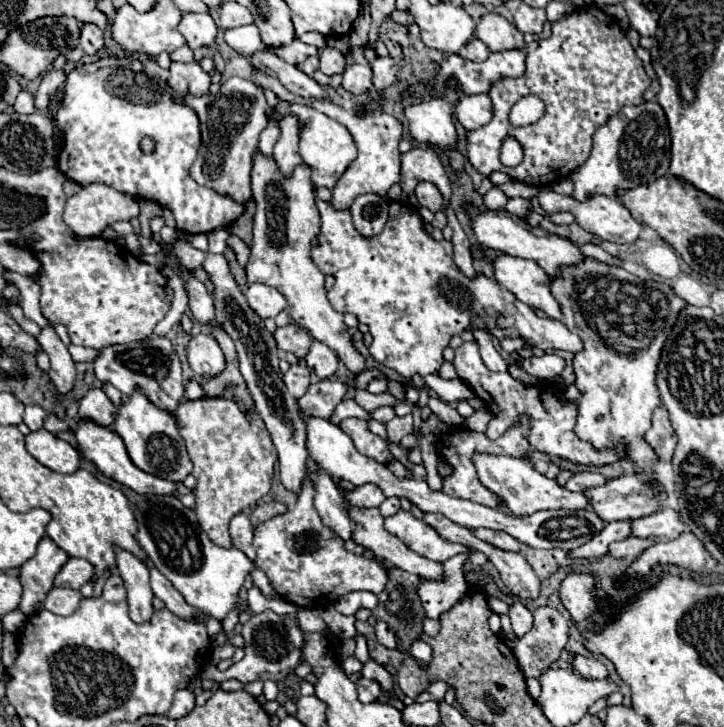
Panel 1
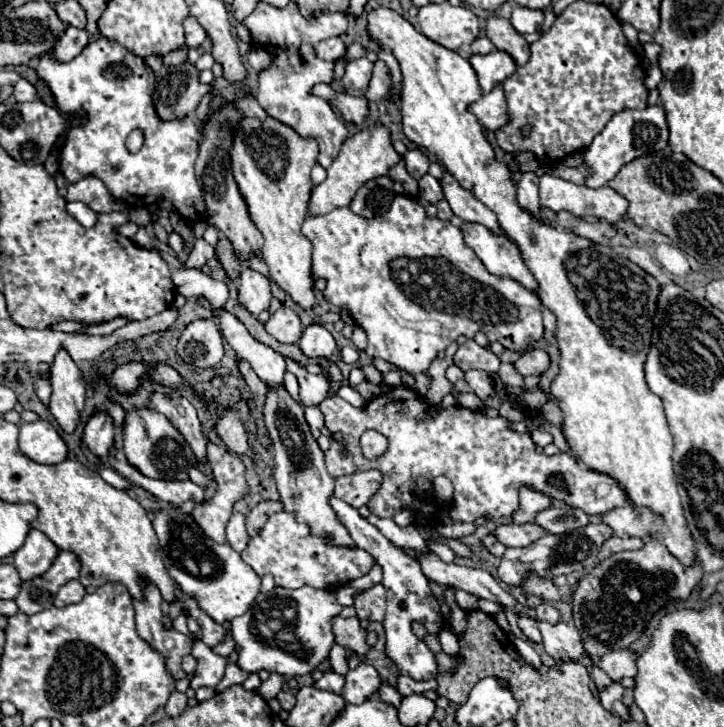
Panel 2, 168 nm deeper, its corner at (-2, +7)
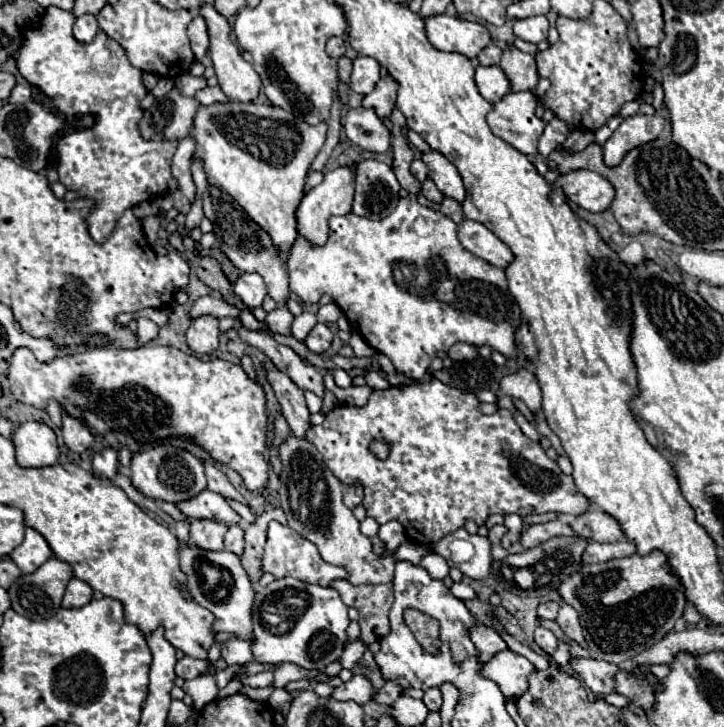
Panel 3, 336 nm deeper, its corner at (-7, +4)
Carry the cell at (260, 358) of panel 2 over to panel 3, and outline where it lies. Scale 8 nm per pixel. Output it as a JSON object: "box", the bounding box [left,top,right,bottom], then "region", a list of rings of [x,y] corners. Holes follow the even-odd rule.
{"box":[267,368,311,438],"region":[[[267,368],[267,378],[275,390],[275,396],[283,408],[283,416],[293,436],[305,438],[311,424],[309,424],[309,410],[307,410],[303,392],[279,368]]]}

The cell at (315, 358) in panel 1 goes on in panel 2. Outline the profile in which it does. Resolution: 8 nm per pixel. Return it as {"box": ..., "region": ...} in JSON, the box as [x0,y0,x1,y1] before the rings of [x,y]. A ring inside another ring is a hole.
{"box":[298,325,336,359],"region":[[[310,325],[310,327],[306,327],[298,345],[300,345],[302,353],[308,359],[318,359],[318,357],[330,359],[334,355],[334,351],[336,351],[334,337],[322,325]]]}

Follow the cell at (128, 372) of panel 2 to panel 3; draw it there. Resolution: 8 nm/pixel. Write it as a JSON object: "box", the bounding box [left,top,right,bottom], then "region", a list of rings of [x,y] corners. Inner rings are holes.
{"box":[7,346,269,492],"region":[[[139,346],[135,350],[95,348],[61,354],[49,362],[39,362],[29,348],[17,348],[7,360],[7,382],[11,394],[23,404],[45,410],[47,402],[55,400],[67,416],[81,420],[97,436],[121,430],[147,446],[183,436],[201,446],[215,462],[233,468],[243,478],[247,490],[259,492],[267,488],[269,466],[263,456],[267,448],[267,398],[263,388],[249,380],[239,364],[221,358],[201,360],[171,346]]]}

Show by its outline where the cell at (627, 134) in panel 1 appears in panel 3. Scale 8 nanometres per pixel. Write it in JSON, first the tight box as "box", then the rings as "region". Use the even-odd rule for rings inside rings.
{"box":[603,114,665,166],"region":[[[635,114],[625,118],[619,128],[611,134],[611,138],[603,144],[603,160],[607,166],[617,166],[623,156],[637,148],[643,146],[655,138],[659,138],[659,134],[665,128],[665,118],[653,114]]]}

